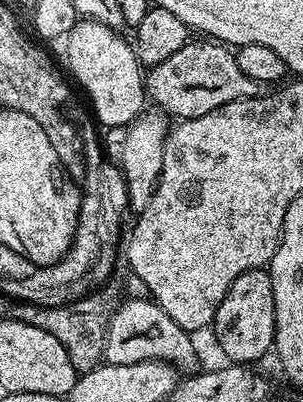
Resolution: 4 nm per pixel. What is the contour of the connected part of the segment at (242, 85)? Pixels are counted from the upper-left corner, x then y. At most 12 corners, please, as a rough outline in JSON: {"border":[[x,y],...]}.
{"border":[[216,41],[185,43],[144,72],[178,120],[266,94]]}

